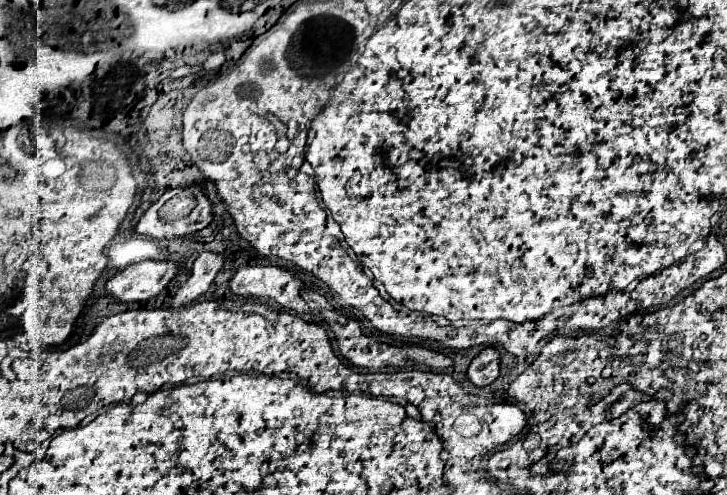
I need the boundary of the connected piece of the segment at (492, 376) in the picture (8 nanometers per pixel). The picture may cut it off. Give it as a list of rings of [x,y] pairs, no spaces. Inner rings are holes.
[[[489,346],[477,358],[473,358],[473,362],[467,370],[467,376],[475,386],[489,386],[491,382],[495,382],[499,376],[499,352],[497,352],[497,348]]]

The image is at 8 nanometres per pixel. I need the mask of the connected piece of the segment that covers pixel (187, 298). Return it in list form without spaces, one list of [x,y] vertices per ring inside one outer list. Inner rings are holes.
[[[201,252],[193,264],[191,278],[177,290],[177,294],[171,300],[171,306],[181,308],[181,306],[195,302],[201,294],[207,292],[209,284],[213,282],[213,278],[221,270],[221,266],[223,266],[223,256],[219,256],[215,252]]]

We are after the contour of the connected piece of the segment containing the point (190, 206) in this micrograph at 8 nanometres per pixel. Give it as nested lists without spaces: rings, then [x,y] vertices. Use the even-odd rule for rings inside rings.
[[[175,188],[175,190],[167,190],[155,204],[151,204],[151,208],[139,220],[137,232],[159,240],[173,236],[187,236],[203,230],[205,226],[211,224],[211,220],[213,220],[213,206],[203,190],[195,188],[195,192],[191,192],[191,190]]]

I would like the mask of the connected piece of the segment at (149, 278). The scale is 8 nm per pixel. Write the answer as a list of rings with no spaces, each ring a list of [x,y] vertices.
[[[143,260],[127,266],[107,282],[107,292],[121,302],[143,302],[157,296],[179,272],[175,260]]]

